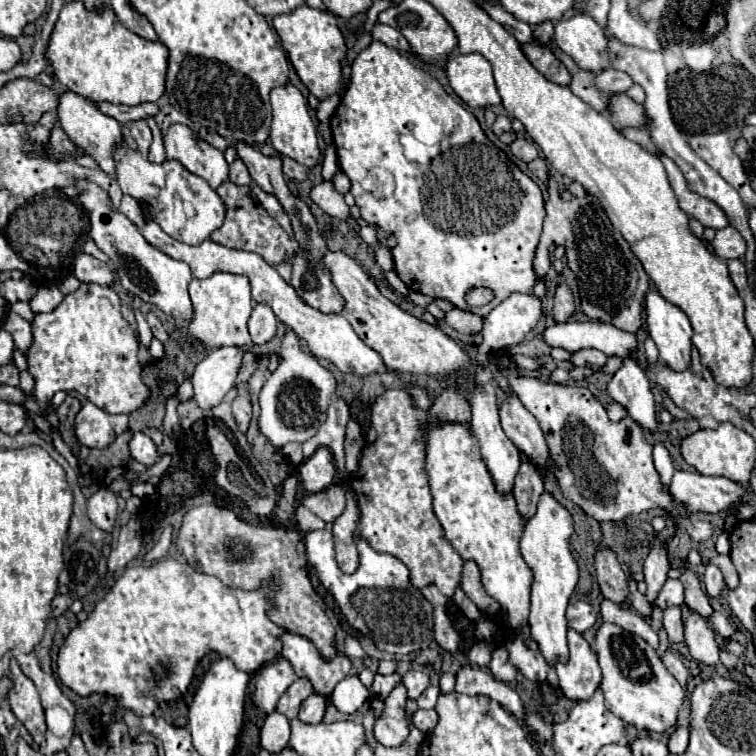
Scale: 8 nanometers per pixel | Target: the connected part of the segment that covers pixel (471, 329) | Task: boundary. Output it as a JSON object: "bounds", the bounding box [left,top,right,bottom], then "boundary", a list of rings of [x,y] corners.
{"bounds":[444,308,482,334],"boundary":[[[454,308],[452,312],[446,312],[444,322],[458,330],[460,334],[480,334],[482,332],[482,318],[476,314],[470,314],[466,310]]]}

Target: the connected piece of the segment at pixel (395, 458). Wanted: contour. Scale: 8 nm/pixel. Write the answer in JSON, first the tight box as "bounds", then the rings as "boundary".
{"bounds":[348,390,464,652],"boundary":[[[386,390],[382,396],[376,398],[372,406],[372,416],[370,416],[370,430],[366,438],[366,446],[362,450],[362,458],[358,464],[358,470],[350,474],[348,482],[350,488],[358,500],[360,508],[360,520],[356,524],[354,538],[362,538],[374,548],[376,552],[386,552],[402,560],[410,568],[410,582],[414,588],[430,600],[434,608],[434,640],[438,642],[440,648],[448,652],[458,652],[460,636],[450,624],[446,616],[446,602],[452,598],[454,590],[460,584],[460,572],[464,566],[462,556],[454,550],[454,546],[446,540],[442,526],[438,524],[438,518],[434,516],[432,510],[432,496],[430,496],[430,482],[426,480],[426,464],[422,464],[422,412],[414,408],[414,400],[410,400],[410,394],[404,390]]]}

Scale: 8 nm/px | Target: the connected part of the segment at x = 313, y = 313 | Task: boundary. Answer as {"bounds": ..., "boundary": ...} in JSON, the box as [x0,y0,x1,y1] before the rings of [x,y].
{"bounds":[140,222,388,376],"boundary":[[[146,222],[146,226],[140,228],[140,232],[152,246],[160,248],[170,258],[186,262],[190,266],[192,274],[200,280],[206,278],[206,276],[212,276],[214,272],[230,272],[230,274],[246,276],[250,280],[252,300],[258,302],[258,304],[268,304],[280,322],[284,322],[300,338],[306,340],[310,352],[316,358],[324,358],[324,360],[332,362],[340,372],[356,374],[356,376],[370,376],[370,374],[376,374],[376,372],[388,372],[388,368],[382,364],[382,358],[378,356],[378,352],[374,352],[370,346],[366,346],[358,338],[358,334],[354,332],[354,328],[350,326],[350,322],[342,314],[322,314],[320,310],[310,308],[308,304],[304,304],[298,298],[296,290],[280,278],[276,268],[266,264],[258,254],[242,252],[242,250],[230,250],[230,248],[224,248],[224,246],[212,242],[212,240],[204,240],[198,246],[182,244],[182,242],[174,240],[172,236],[168,236],[166,232],[162,232],[162,228],[154,222]]]}

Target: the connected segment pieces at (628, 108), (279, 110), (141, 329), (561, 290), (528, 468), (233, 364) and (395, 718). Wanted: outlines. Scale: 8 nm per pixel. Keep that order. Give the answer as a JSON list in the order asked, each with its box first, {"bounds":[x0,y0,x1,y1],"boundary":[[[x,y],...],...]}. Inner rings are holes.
[{"bounds":[610,94,646,128],"boundary":[[[620,94],[610,98],[610,122],[616,128],[624,128],[624,126],[642,128],[646,124],[646,114],[640,104],[632,102],[626,94]]]},{"bounds":[270,84,320,168],"boundary":[[[286,84],[282,88],[272,90],[270,94],[270,104],[272,104],[272,130],[270,130],[270,142],[272,146],[282,154],[292,160],[298,160],[300,164],[312,168],[320,162],[320,146],[318,146],[318,136],[316,136],[316,126],[308,114],[308,106],[300,90],[292,84]]]},{"bounds":[136,310,152,344],"boundary":[[[136,310],[136,322],[138,322],[138,334],[140,334],[140,342],[146,342],[150,344],[152,342],[152,332],[150,332],[150,326],[146,324],[146,318]]]},{"bounds":[554,282,575,323],"boundary":[[[560,282],[554,296],[554,319],[558,323],[566,322],[575,312],[572,290],[568,284]]]},{"bounds":[514,462,544,520],"boundary":[[[524,462],[518,470],[516,482],[514,482],[514,500],[516,500],[516,508],[520,512],[520,516],[526,520],[530,520],[530,516],[534,516],[540,494],[544,492],[544,484],[542,484],[542,474],[536,470],[536,466],[532,462]]]},{"bounds":[192,348,244,408],"boundary":[[[218,348],[196,364],[192,374],[194,400],[200,408],[212,408],[222,402],[226,392],[234,386],[238,368],[242,364],[244,348]]]},{"bounds":[374,686,410,748],"boundary":[[[396,686],[390,696],[384,700],[384,710],[374,724],[374,738],[386,748],[398,748],[406,742],[410,734],[410,722],[404,712],[406,706],[406,688]]]}]

